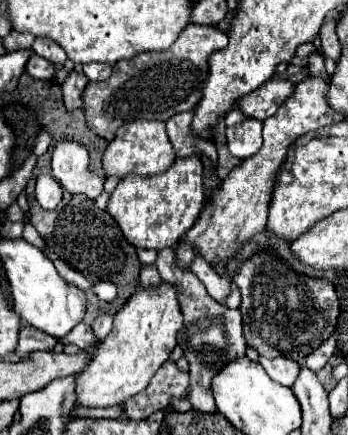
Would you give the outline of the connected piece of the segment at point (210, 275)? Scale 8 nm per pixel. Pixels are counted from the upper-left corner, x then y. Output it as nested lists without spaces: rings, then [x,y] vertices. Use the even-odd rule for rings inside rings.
[[[196,259],[196,263],[192,263],[190,271],[204,283],[208,295],[218,301],[224,303],[230,295],[230,279],[218,275],[216,271],[212,271],[212,267],[208,267],[208,263],[200,263],[200,259]]]

